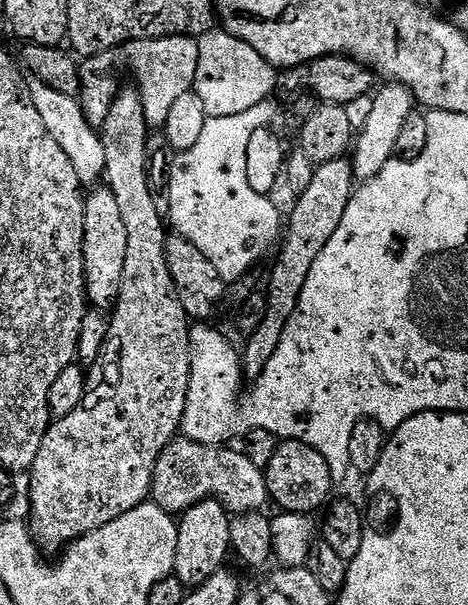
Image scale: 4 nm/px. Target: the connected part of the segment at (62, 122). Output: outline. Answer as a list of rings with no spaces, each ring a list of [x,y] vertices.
[[[34,78],[29,83],[29,92],[35,101],[35,107],[39,109],[39,117],[43,117],[43,125],[47,125],[47,133],[51,133],[51,137],[59,141],[59,149],[63,149],[71,165],[75,165],[75,173],[79,173],[79,181],[83,185],[100,184],[106,178],[107,153],[103,149],[98,128],[92,127],[83,113],[80,98],[61,93],[59,89],[53,89],[39,78]]]

